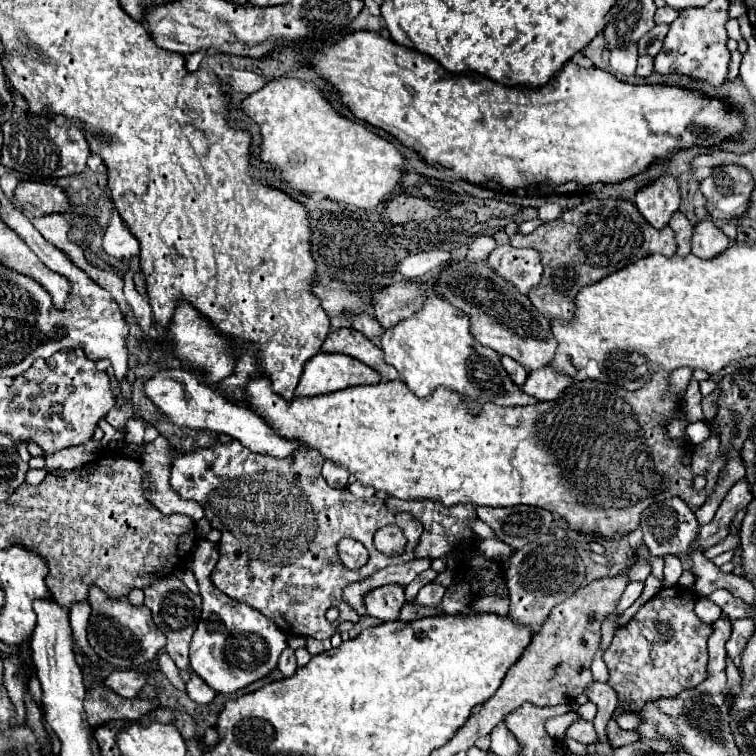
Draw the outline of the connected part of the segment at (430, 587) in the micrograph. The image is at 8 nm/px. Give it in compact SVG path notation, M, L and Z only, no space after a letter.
M426 584L426 586L422 586L420 588L420 592L418 592L418 596L416 596L416 602L420 604L420 606L430 606L430 608L436 608L440 602L442 602L442 596L444 596L444 588L442 586L438 586L438 584Z

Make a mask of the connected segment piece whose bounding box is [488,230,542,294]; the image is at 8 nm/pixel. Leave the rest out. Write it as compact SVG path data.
M498 230L494 240L496 248L488 256L490 268L494 268L504 280L510 280L518 292L528 294L540 284L542 278L540 254L532 248L514 248L504 230Z

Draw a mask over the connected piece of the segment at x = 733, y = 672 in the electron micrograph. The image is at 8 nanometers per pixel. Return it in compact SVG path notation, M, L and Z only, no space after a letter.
M726 660L726 676L728 676L728 692L730 694L738 694L738 684L740 684L740 670L730 662Z

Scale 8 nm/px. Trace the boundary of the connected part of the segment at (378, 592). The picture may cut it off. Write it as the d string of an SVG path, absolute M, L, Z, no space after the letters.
M388 584L370 590L370 594L364 596L364 606L370 616L378 620L396 620L400 608L404 606L404 588L398 584Z

